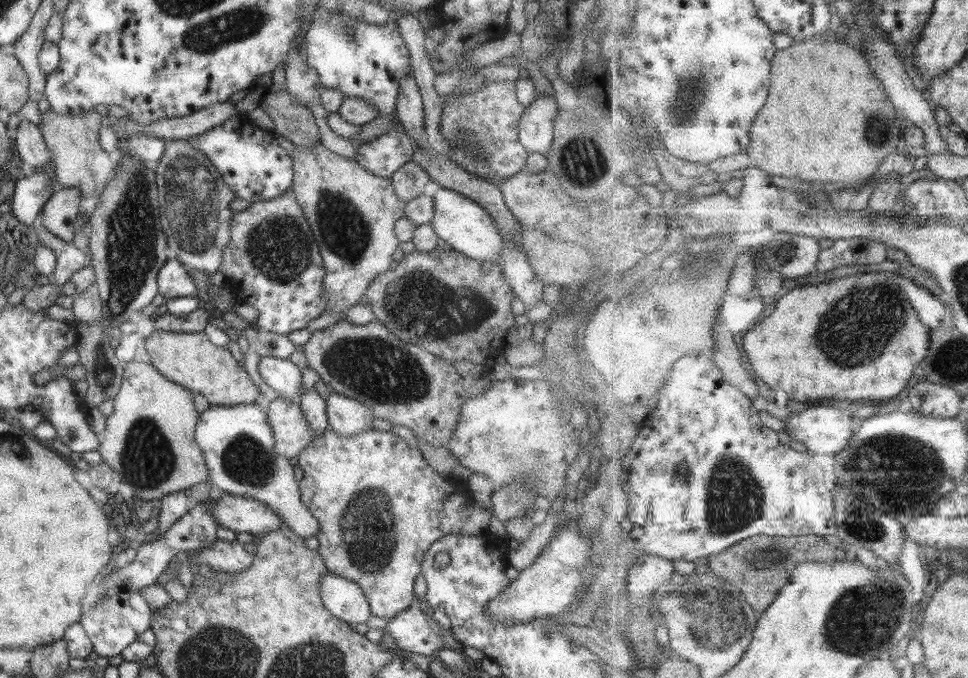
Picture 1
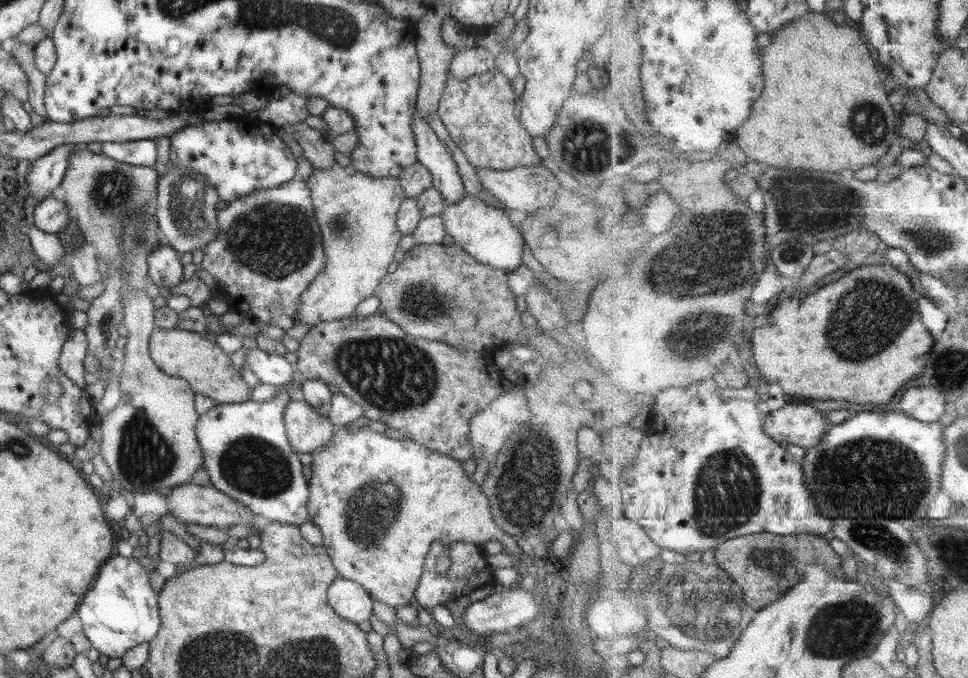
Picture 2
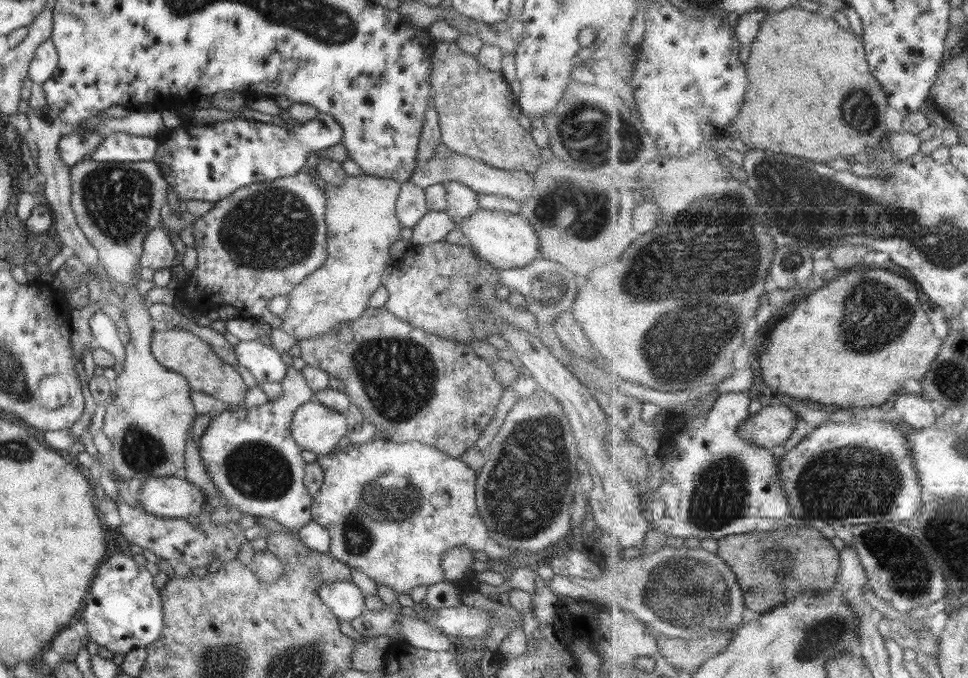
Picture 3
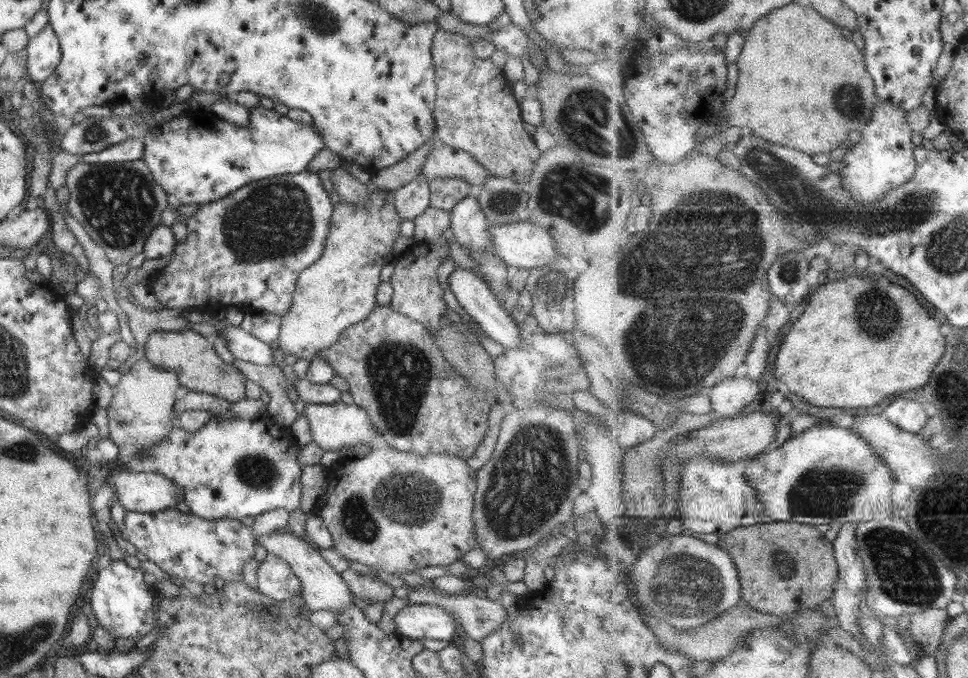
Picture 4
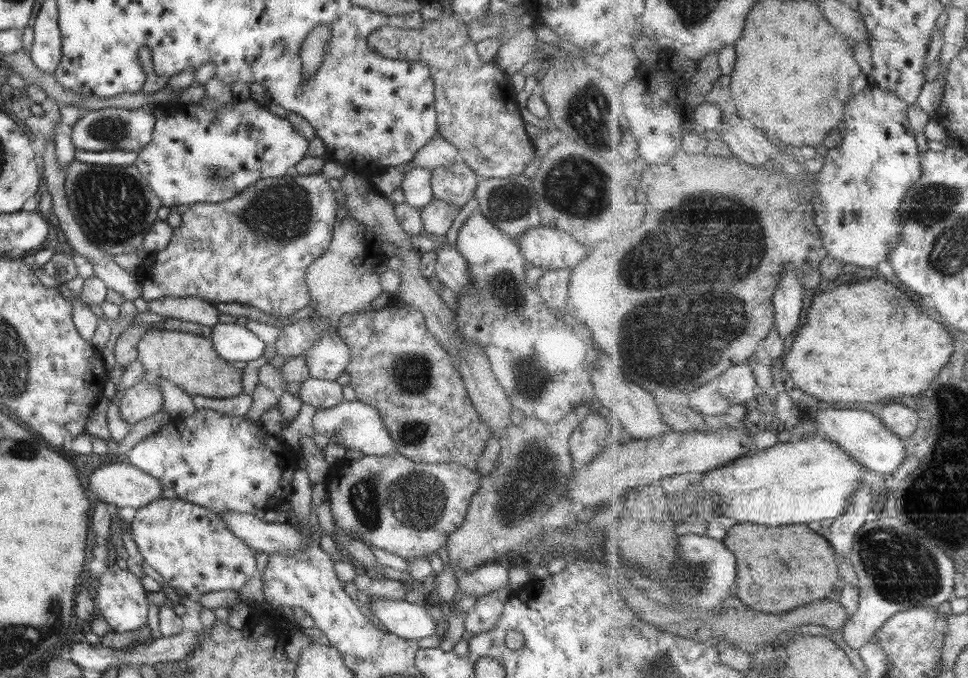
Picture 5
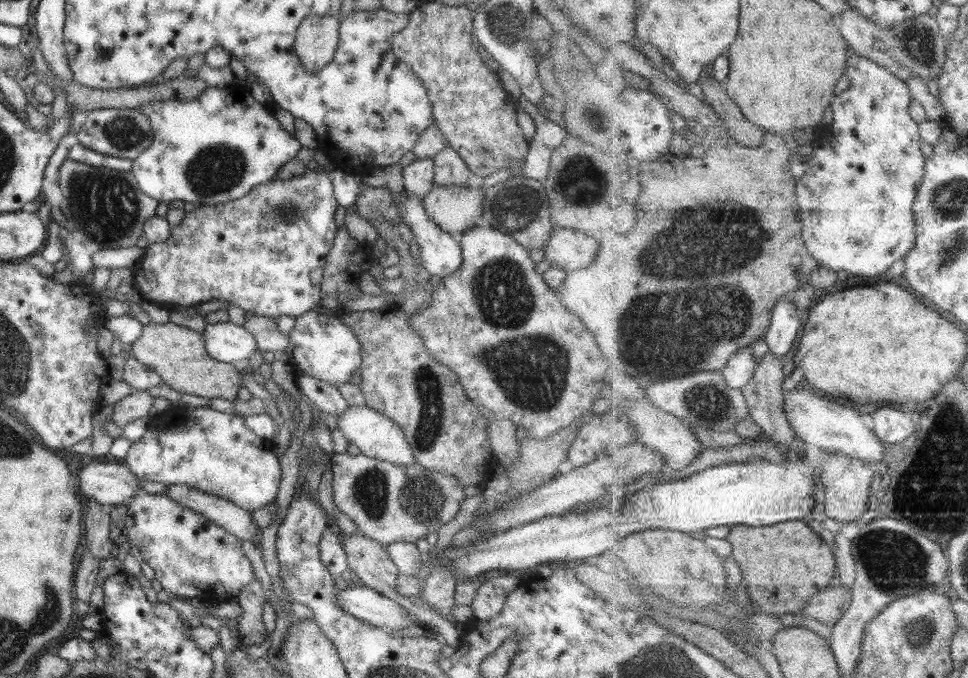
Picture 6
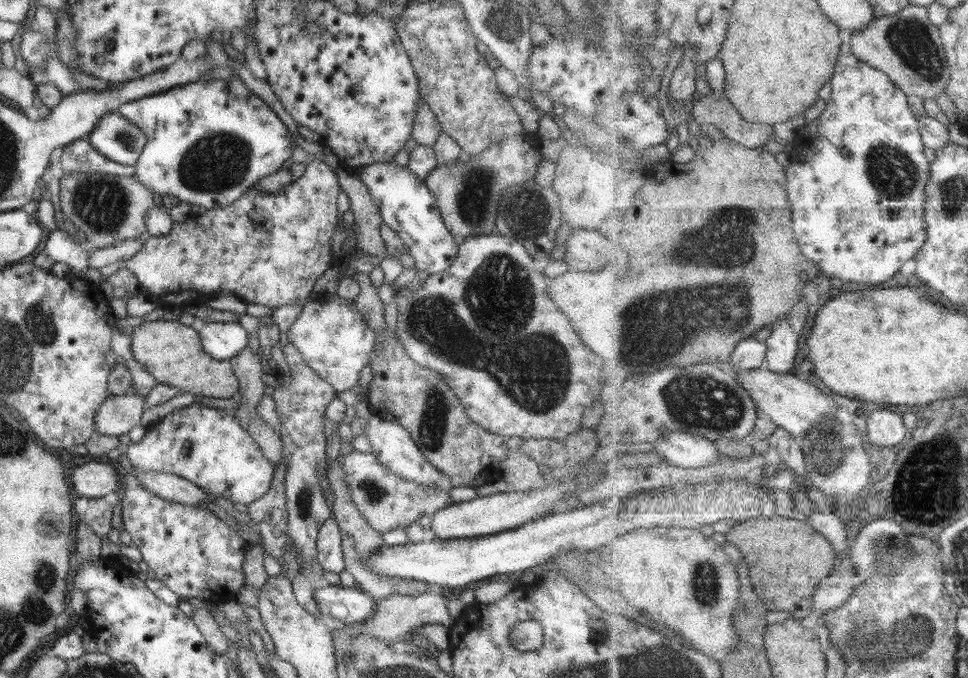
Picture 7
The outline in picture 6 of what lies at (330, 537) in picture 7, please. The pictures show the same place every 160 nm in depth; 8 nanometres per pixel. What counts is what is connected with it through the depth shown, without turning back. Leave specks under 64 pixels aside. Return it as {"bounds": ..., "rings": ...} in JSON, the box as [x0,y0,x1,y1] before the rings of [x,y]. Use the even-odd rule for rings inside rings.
{"bounds":[317,523,348,576],"rings":[[[331,523],[322,532],[317,548],[320,561],[329,571],[330,575],[338,576],[341,572],[348,570],[346,556],[342,549],[341,537]]]}

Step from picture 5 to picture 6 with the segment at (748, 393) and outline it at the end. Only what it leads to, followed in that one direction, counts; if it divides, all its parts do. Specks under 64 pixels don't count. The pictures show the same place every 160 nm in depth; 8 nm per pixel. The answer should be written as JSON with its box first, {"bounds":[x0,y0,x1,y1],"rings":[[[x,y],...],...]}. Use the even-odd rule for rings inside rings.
{"bounds":[722,347,758,392],"rings":[[[745,347],[739,349],[738,352],[730,358],[727,366],[722,370],[722,373],[731,385],[731,388],[736,388],[742,392],[742,388],[752,381],[758,363],[752,347]]]}

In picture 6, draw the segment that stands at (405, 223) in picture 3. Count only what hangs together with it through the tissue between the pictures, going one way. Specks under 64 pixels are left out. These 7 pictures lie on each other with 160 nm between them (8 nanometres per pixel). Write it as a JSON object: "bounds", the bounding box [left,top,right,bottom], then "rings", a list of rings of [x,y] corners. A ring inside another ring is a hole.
{"bounds":[402,158,433,200],"rings":[[[420,158],[402,168],[402,183],[404,191],[419,200],[431,190],[433,185],[432,159]]]}

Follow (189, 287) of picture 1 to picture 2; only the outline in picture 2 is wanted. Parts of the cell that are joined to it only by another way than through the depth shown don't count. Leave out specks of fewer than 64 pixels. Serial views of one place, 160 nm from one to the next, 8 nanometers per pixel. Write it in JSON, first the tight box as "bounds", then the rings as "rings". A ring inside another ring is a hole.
{"bounds":[147,241,183,288],"rings":[[[161,241],[154,251],[153,254],[147,256],[148,278],[158,287],[171,288],[173,285],[181,283],[183,266],[176,250]]]}

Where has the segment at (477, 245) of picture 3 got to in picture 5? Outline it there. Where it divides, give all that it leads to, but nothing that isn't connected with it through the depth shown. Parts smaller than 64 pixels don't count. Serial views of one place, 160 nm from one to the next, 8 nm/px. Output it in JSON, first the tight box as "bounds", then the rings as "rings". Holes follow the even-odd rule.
{"bounds":[515,227,588,271],"rings":[[[531,227],[515,240],[521,258],[544,271],[556,271],[582,262],[588,252],[565,232],[550,227]]]}

